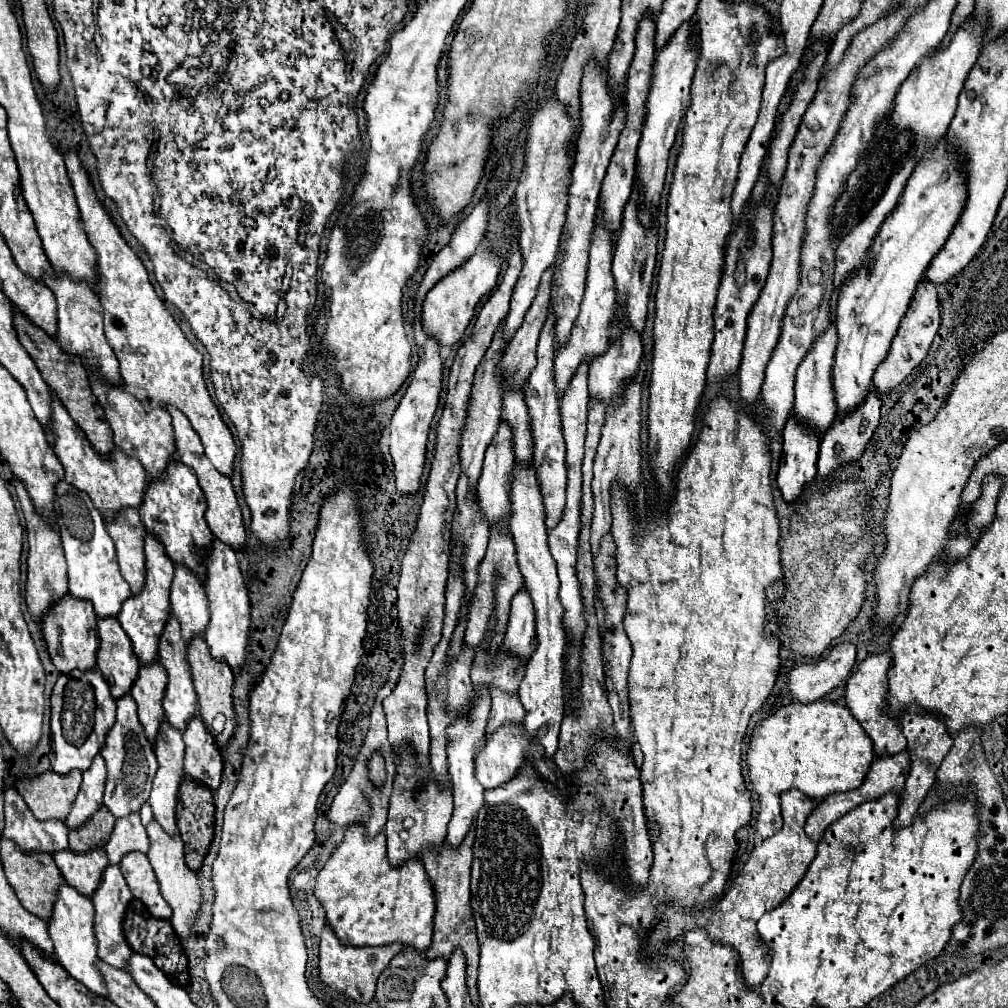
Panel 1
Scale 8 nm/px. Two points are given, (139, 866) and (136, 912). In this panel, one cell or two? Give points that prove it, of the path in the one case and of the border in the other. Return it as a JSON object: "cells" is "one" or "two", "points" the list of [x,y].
{"cells":"two","points":[[133,899],[141,900],[144,903],[144,906],[146,906],[146,908],[148,909],[148,912],[152,916],[161,919],[170,919]]}

